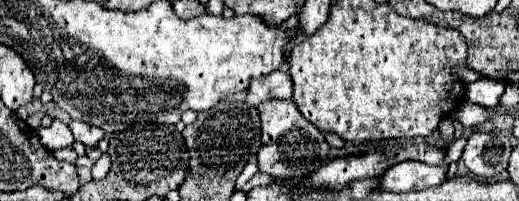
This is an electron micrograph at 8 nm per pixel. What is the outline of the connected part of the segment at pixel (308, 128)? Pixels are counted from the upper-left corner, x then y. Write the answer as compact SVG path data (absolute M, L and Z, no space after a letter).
M271 99L257 107L261 115L261 149L257 153L259 169L271 177L287 179L287 177L307 177L315 173L327 159L329 145L325 135L313 127L295 107L293 101L279 101Z

